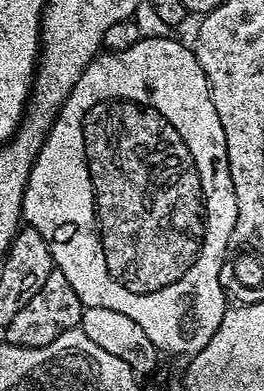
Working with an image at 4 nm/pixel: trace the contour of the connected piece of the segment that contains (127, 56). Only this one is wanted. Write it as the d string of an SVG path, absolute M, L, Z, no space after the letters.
M173 36L144 37L132 43L128 51L102 51L92 63L88 63L84 75L76 79L76 87L72 87L68 99L58 110L58 118L46 134L40 155L36 155L36 163L22 192L22 221L44 235L56 268L62 272L64 279L68 279L68 283L72 283L72 291L80 295L83 306L108 307L109 310L120 311L138 323L163 354L175 353L178 357L189 359L208 347L208 339L216 335L228 308L228 298L220 283L220 271L226 260L232 227L236 227L236 191L232 187L232 175L228 167L224 127L220 127L220 115L216 115L208 79L193 48L174 40Z

